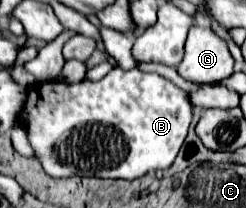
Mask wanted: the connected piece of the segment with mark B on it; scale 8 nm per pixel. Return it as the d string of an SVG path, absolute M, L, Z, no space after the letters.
M112 69L100 81L38 81L28 87L28 99L18 115L34 157L50 177L108 177L108 179L136 179L148 171L166 169L178 155L190 121L188 95L168 79L156 73L142 73L138 69Z

